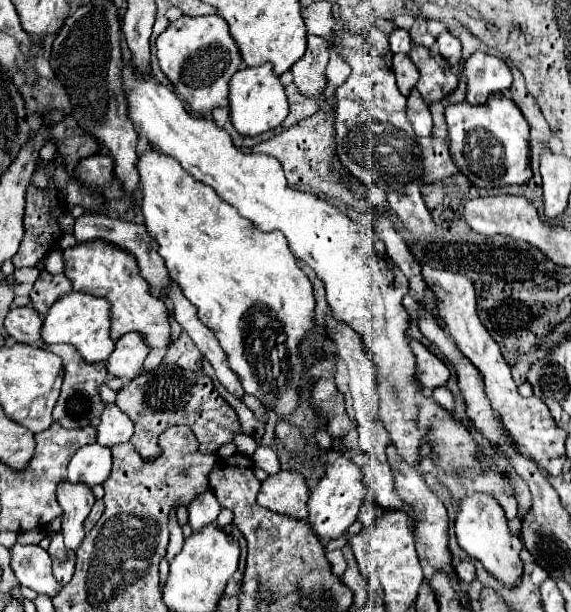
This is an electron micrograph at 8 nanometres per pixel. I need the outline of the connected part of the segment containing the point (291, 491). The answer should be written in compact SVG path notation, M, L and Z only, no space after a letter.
M279 472L269 476L257 496L259 506L295 518L305 520L305 502L309 498L309 488L305 478L297 472Z

